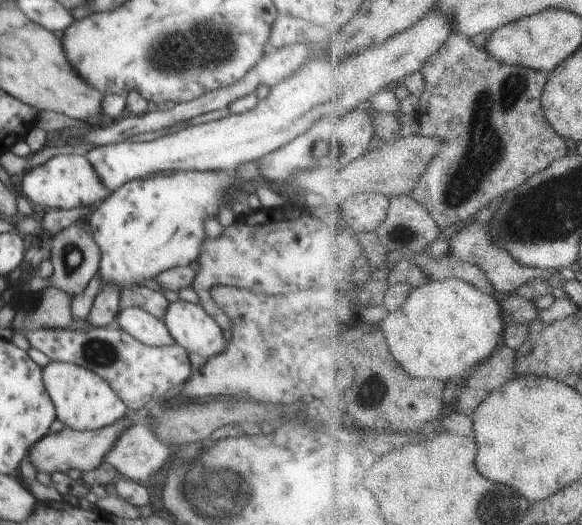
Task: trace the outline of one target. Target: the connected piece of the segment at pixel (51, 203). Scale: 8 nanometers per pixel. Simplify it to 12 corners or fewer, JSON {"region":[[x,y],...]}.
{"region":[[54,156],[25,173],[35,205],[94,209],[112,195],[86,156]]}

